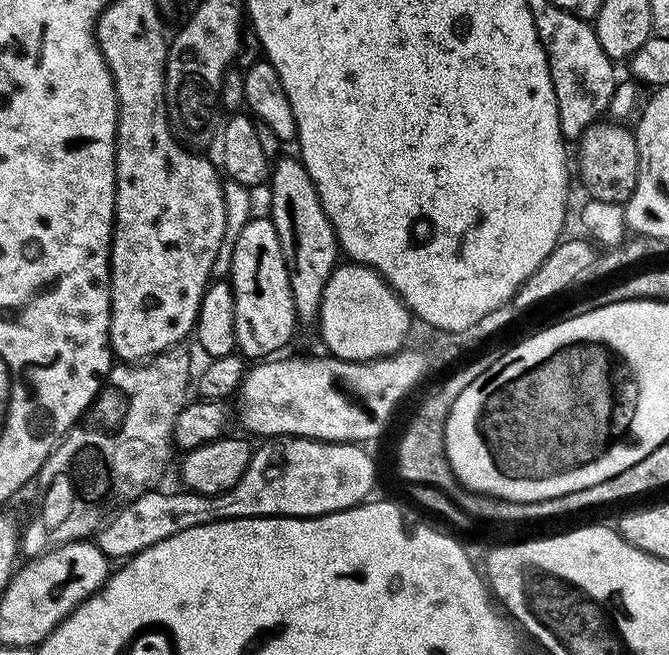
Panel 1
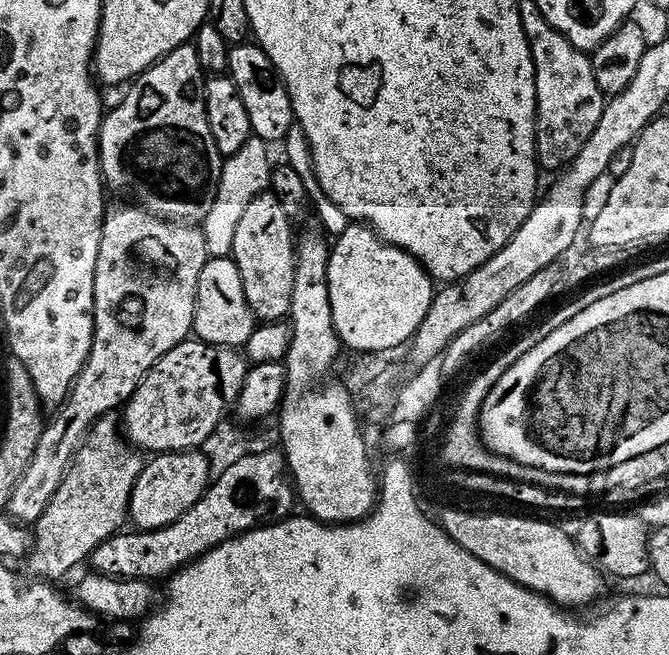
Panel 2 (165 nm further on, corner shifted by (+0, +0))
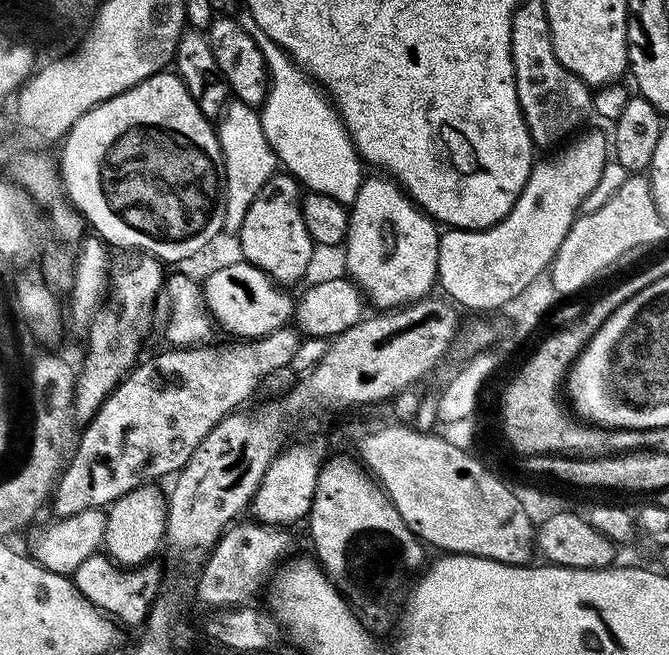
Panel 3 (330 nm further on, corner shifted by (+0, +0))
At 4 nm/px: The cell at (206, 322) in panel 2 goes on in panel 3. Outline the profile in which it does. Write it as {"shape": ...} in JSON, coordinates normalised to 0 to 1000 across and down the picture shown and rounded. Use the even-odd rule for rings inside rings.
{"shape":[[[366,395],[314,418],[302,429],[302,444],[312,482],[347,516],[386,519],[426,499],[439,482],[439,452],[430,447],[435,444],[426,443]]]}

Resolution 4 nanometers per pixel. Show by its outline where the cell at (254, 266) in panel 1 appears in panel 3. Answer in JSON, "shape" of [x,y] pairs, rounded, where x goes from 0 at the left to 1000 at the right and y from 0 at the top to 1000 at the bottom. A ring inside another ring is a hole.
{"shape":[[[411,266],[374,310],[357,354],[363,395],[420,437],[448,434],[462,405],[466,365],[451,327],[451,282],[439,269]]]}

